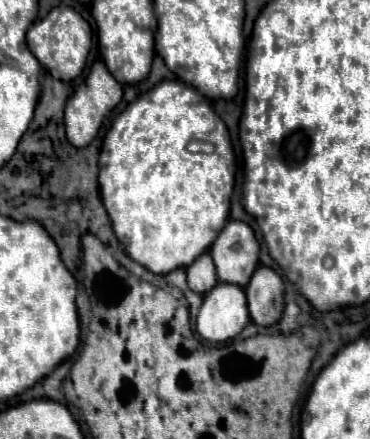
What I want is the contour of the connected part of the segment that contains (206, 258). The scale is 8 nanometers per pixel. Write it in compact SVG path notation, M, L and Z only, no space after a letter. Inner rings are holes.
M204 252L202 256L198 256L188 268L188 288L198 292L198 294L206 294L210 288L214 288L216 280L216 272L214 272L214 262L210 260L210 254Z

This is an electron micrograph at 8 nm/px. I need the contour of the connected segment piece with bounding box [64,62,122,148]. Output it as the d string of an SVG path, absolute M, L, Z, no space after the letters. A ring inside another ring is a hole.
M94 62L94 66L90 68L88 78L84 80L84 84L78 86L78 90L74 92L74 96L68 100L66 110L64 110L64 126L66 126L66 136L70 140L70 144L74 144L76 148L88 146L100 126L104 116L122 100L122 86L114 80L114 76L110 76L108 68L104 66L104 62Z

